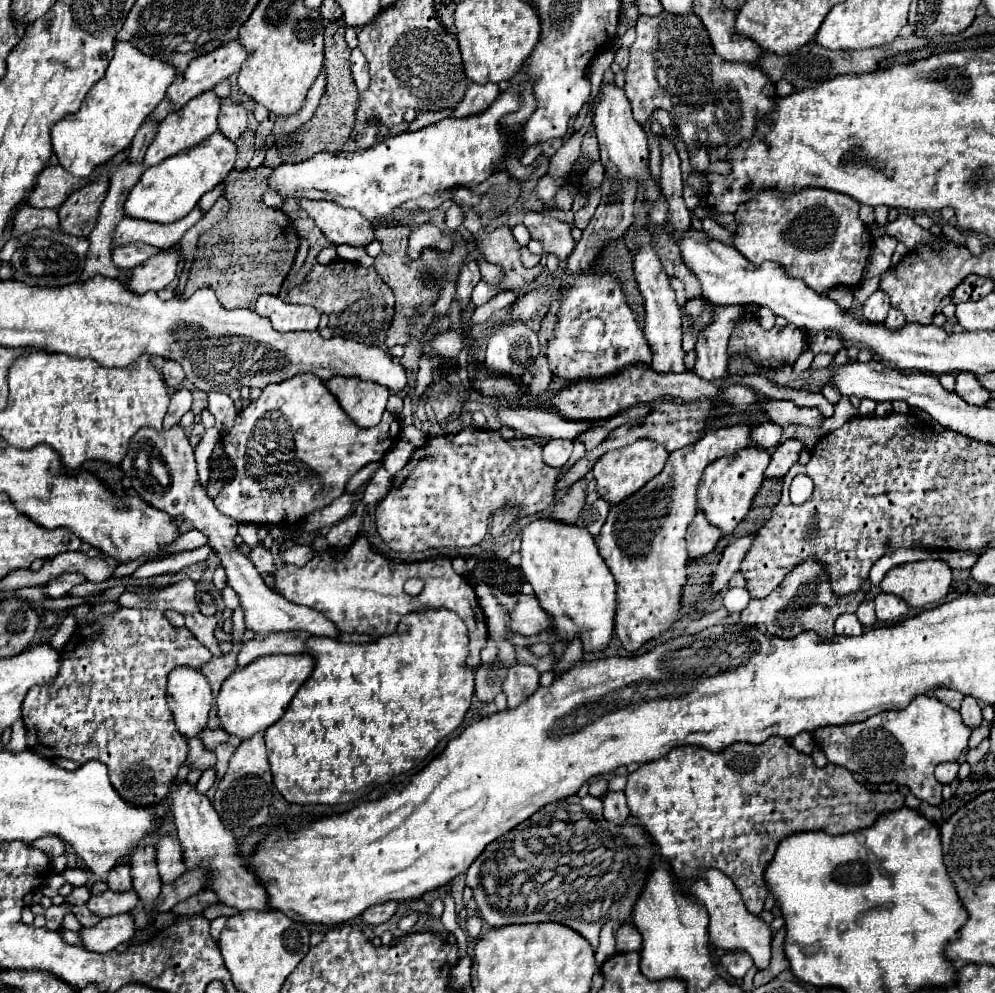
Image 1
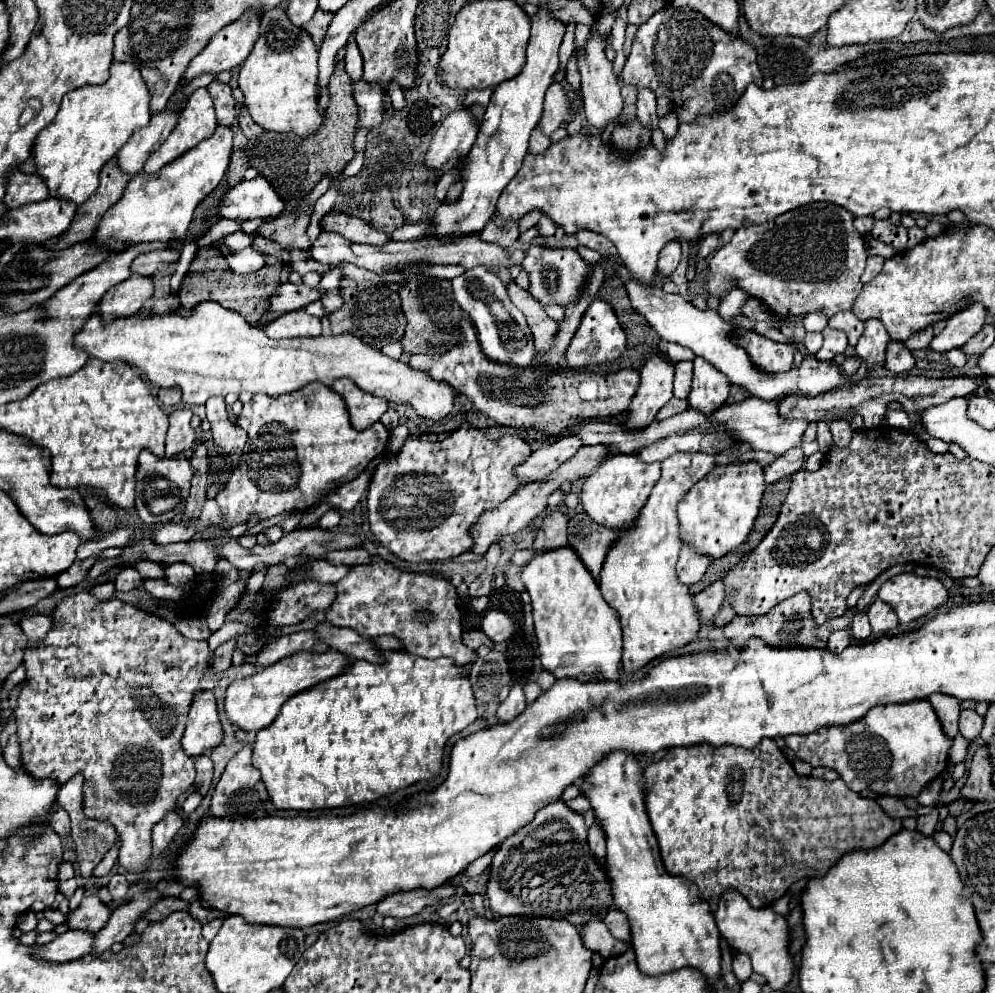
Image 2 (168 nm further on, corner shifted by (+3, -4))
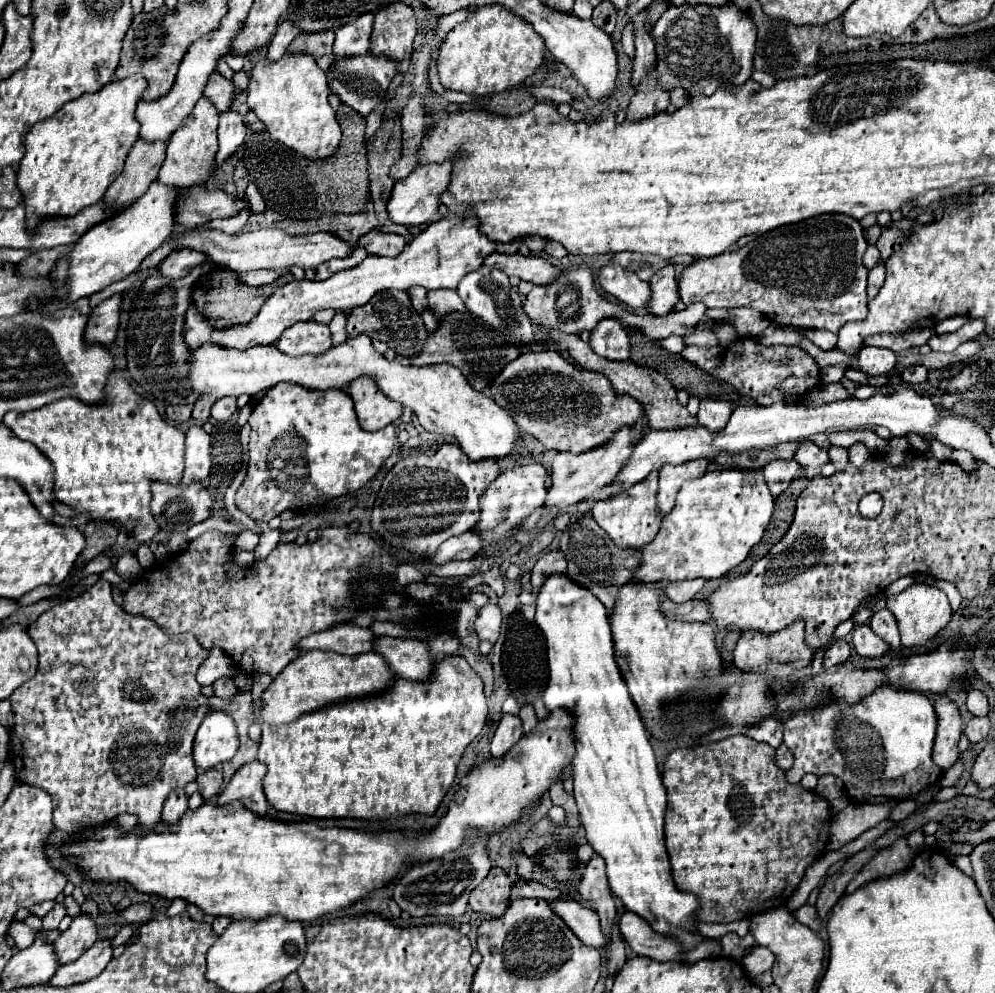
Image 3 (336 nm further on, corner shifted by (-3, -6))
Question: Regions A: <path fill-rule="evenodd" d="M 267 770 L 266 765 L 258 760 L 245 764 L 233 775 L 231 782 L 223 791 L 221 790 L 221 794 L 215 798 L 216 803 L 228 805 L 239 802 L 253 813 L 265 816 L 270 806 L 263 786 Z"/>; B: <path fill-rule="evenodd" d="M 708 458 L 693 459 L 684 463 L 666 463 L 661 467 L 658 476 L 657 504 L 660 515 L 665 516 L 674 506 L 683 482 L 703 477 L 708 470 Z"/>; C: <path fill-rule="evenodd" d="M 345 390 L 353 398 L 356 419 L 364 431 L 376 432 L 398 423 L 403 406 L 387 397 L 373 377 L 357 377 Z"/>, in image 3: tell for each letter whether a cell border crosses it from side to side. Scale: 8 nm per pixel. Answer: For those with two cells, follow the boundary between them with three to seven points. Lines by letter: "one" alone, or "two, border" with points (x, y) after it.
A: one
B: one
C: one

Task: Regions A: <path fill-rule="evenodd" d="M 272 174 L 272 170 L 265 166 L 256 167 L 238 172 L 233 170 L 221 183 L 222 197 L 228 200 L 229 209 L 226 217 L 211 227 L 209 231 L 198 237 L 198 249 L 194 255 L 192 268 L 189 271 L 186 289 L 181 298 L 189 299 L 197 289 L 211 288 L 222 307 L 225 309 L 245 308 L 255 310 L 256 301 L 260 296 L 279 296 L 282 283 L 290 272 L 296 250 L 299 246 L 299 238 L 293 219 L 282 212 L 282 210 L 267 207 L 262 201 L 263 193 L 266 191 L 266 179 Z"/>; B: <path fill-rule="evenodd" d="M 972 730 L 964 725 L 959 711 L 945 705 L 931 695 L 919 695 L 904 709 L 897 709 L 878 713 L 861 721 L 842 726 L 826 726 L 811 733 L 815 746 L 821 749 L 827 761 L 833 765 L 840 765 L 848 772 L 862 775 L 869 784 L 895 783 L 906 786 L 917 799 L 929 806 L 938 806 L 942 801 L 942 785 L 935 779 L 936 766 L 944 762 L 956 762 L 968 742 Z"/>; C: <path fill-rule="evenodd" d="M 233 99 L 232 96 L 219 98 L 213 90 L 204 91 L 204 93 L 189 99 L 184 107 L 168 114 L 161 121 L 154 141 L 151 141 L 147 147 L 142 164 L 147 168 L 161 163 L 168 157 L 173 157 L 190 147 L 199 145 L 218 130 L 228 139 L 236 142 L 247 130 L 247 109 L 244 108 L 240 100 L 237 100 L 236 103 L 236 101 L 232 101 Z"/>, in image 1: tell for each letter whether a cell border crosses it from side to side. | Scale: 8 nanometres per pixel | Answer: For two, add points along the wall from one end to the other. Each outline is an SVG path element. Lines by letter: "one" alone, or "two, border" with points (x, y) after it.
A: one
B: one
C: two, border (219, 98), (218, 115), (216, 117), (218, 129)

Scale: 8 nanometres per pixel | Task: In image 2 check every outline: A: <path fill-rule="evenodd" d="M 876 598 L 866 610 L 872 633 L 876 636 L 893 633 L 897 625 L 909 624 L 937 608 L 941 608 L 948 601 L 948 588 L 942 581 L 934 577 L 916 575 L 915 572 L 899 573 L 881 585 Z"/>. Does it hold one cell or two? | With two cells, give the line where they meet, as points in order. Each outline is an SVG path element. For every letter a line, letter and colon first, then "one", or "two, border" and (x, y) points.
A: two, border (876, 597), (883, 600), (893, 609), (900, 622)

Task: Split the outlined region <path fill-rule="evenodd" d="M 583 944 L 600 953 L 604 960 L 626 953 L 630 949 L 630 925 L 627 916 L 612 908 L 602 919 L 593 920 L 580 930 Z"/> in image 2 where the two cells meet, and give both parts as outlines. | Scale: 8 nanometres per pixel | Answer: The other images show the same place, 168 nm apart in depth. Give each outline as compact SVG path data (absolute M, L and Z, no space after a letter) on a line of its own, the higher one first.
M612 908L602 918L603 923L609 929L613 937L620 938L620 940L630 942L630 925L627 916L625 916L619 909Z
M602 919L593 920L586 928L581 928L580 932L583 944L590 951L600 953L604 960L626 953L627 949L630 949L628 941L620 940L620 938L611 935Z

